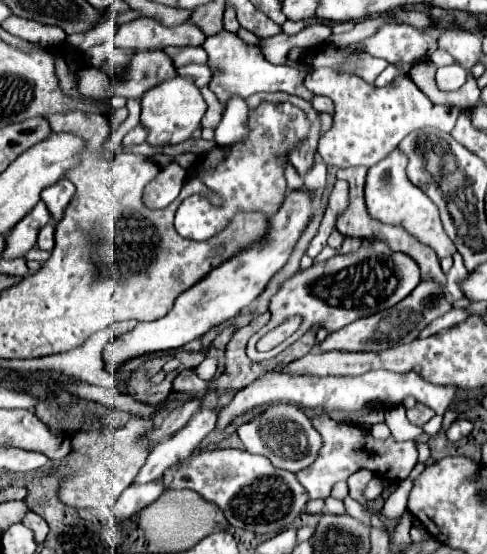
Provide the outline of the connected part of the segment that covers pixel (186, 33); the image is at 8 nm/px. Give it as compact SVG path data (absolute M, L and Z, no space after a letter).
M134 19L118 27L114 45L122 49L166 49L168 46L202 45L205 34L193 23L164 27L154 19Z

